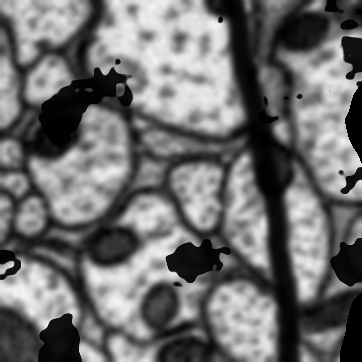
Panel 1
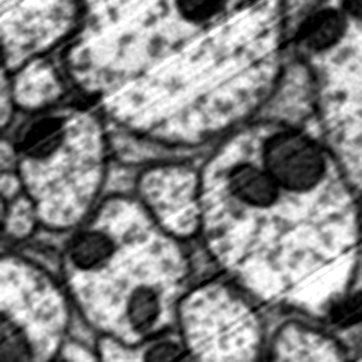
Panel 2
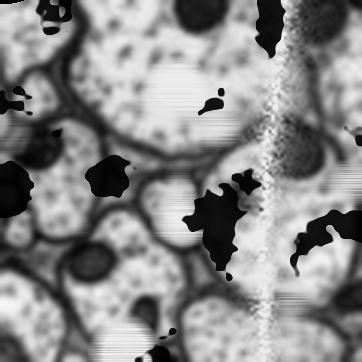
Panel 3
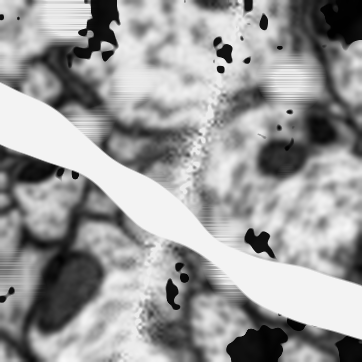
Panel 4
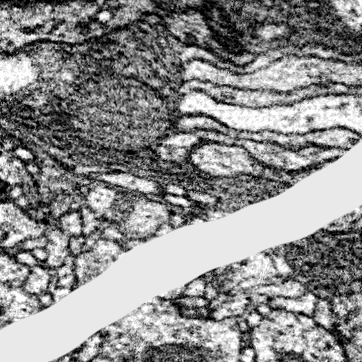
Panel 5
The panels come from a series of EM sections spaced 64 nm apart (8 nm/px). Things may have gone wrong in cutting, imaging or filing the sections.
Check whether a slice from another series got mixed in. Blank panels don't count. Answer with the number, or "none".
5

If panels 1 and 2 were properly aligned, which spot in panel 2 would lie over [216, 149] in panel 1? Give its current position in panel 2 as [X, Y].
[186, 154]

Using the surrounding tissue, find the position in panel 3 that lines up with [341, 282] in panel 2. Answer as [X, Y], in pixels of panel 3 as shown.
[341, 271]

